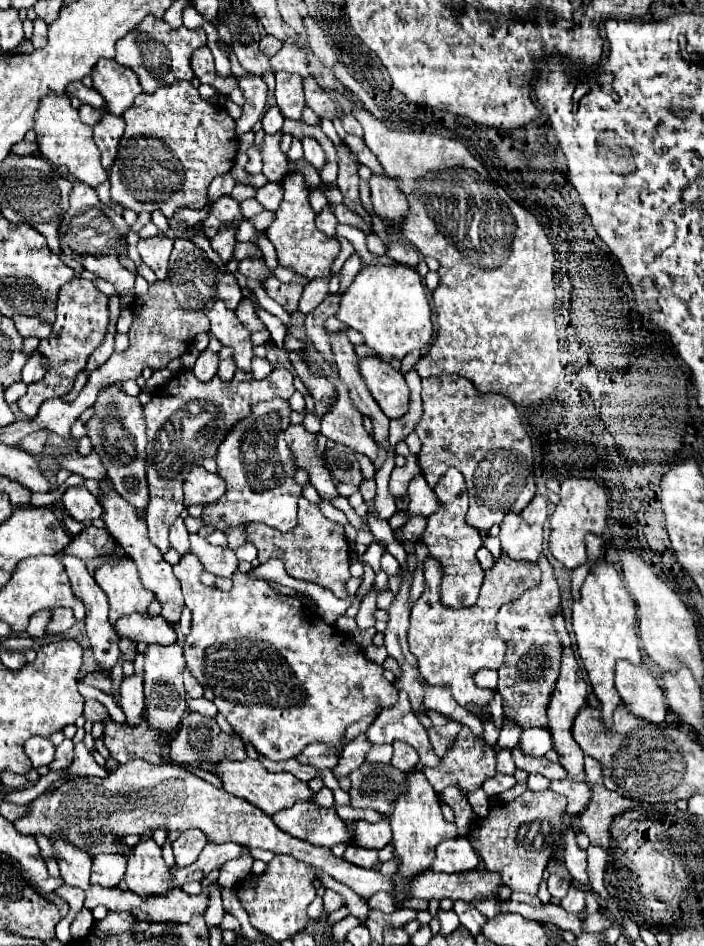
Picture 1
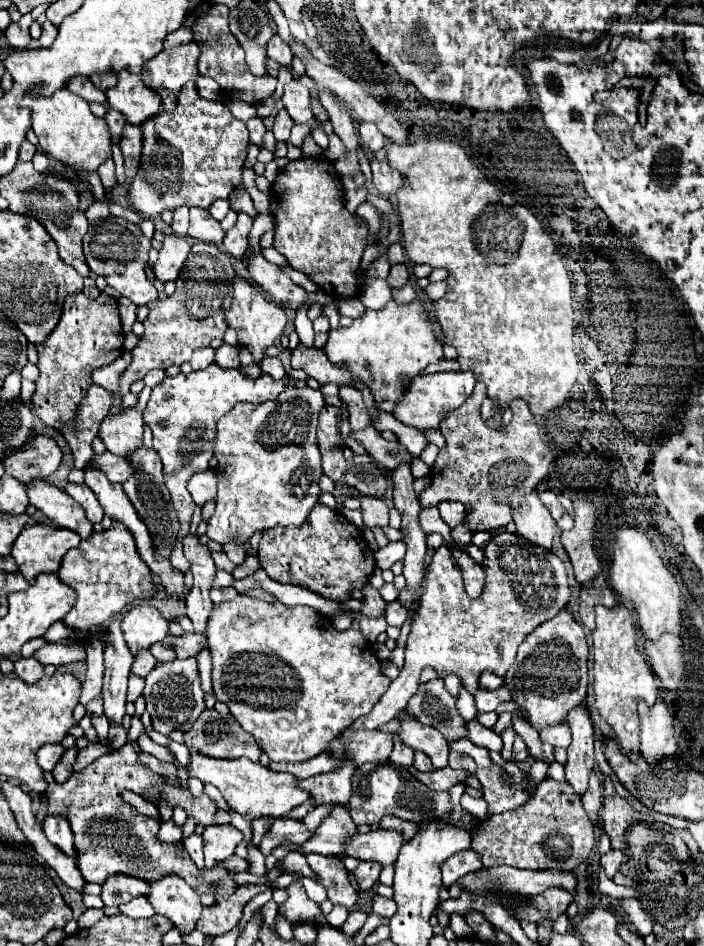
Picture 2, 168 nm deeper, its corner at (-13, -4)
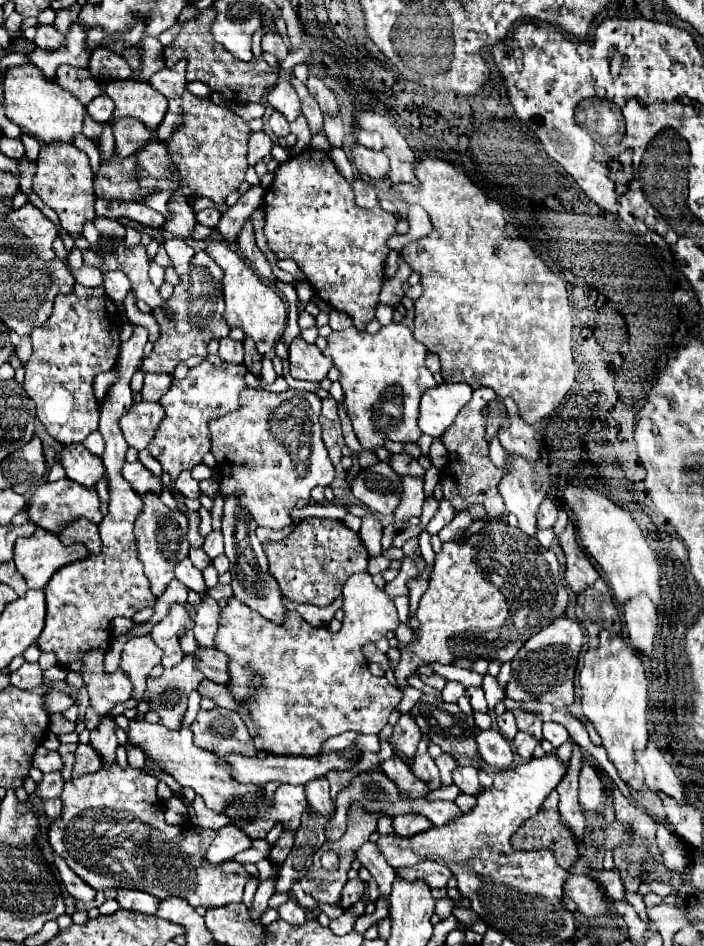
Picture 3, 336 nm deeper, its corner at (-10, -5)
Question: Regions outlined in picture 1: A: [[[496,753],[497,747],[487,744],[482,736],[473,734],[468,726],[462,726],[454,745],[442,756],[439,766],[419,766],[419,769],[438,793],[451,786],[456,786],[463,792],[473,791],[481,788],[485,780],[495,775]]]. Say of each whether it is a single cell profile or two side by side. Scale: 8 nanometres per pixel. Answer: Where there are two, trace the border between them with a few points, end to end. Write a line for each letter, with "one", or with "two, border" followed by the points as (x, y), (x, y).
A: one

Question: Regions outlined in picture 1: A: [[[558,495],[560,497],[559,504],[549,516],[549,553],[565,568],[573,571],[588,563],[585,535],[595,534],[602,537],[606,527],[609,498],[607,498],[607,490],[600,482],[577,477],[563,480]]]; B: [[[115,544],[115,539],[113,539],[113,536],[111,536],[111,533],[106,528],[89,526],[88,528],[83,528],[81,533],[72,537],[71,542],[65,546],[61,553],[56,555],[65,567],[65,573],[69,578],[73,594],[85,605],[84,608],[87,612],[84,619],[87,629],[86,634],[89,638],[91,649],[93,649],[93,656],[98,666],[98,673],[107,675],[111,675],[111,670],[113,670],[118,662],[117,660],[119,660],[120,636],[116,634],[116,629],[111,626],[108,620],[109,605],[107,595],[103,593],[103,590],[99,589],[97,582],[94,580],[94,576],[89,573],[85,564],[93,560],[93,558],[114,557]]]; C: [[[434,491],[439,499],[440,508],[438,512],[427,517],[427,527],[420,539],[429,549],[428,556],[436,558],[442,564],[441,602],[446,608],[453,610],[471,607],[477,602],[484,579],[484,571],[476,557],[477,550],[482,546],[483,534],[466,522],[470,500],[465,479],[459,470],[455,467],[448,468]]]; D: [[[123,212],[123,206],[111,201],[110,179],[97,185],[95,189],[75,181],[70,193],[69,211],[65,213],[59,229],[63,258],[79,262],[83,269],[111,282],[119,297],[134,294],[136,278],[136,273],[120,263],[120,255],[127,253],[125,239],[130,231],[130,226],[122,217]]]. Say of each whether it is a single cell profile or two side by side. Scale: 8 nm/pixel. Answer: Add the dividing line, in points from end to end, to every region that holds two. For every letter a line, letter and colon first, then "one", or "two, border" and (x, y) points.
A: one
B: two, border (62, 551), (71, 556), (78, 557), (85, 563)
C: one
D: two, border (95, 189), (96, 196), (121, 215)

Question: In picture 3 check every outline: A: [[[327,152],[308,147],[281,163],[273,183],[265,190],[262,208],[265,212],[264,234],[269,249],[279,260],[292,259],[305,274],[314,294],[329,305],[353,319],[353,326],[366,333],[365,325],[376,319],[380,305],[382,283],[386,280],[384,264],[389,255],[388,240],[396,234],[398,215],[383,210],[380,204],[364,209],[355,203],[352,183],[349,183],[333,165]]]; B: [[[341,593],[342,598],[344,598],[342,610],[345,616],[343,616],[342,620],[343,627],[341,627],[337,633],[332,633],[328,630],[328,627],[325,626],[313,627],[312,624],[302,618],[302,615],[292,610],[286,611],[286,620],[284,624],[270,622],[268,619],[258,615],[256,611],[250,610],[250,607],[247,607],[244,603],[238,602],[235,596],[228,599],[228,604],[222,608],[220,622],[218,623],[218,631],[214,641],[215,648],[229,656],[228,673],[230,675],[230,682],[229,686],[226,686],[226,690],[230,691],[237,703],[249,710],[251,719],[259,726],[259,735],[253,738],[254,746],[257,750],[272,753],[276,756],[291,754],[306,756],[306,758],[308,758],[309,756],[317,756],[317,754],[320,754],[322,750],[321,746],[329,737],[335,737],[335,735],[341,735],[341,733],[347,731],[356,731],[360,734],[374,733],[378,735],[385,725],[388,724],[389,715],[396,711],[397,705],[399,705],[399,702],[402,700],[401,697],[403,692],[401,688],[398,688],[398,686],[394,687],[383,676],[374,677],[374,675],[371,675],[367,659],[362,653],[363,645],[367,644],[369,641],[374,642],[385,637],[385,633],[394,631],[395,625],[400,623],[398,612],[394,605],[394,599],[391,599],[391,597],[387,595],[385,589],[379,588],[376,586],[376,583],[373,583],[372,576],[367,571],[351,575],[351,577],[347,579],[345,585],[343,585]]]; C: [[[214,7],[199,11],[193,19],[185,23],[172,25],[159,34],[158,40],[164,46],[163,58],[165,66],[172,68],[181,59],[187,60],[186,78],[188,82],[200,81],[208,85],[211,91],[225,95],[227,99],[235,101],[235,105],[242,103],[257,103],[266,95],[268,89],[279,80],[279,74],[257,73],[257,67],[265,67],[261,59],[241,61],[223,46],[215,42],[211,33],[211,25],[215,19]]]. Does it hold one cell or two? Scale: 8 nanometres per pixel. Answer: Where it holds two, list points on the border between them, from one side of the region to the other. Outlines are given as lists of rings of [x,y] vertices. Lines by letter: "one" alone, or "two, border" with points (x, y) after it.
A: one
B: one
C: two, border (181, 25), (176, 36), (164, 46)

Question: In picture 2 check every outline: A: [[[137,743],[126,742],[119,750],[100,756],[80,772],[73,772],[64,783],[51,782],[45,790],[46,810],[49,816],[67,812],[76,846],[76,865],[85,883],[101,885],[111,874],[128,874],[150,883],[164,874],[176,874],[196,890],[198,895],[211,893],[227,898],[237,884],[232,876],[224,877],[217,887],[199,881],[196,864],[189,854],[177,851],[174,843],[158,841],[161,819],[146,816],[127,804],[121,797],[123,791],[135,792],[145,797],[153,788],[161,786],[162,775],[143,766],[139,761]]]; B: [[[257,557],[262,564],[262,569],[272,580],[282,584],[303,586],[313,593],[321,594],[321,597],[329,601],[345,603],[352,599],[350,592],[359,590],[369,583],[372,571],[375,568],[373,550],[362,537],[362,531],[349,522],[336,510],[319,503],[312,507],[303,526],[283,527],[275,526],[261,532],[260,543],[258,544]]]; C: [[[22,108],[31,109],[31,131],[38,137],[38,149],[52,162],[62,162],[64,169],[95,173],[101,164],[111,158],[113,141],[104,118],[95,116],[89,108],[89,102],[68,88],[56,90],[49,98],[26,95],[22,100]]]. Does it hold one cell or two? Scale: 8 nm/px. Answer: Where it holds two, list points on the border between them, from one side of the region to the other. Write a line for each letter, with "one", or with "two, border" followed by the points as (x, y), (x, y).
A: one
B: one
C: one

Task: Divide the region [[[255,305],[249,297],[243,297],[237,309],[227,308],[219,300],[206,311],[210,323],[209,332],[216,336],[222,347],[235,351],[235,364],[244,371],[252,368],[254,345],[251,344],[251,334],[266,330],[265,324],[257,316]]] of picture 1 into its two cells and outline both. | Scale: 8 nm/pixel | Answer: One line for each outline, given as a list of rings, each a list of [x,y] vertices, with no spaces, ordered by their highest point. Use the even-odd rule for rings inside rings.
[[[243,297],[237,309],[234,309],[237,315],[237,319],[243,323],[243,326],[247,327],[247,330],[251,333],[266,330],[265,324],[258,318],[255,306],[249,297]]]
[[[222,300],[215,301],[206,311],[210,323],[210,333],[221,342],[222,347],[232,348],[235,352],[235,364],[238,369],[250,371],[254,345],[251,344],[251,332],[237,319],[234,309],[226,307]]]

